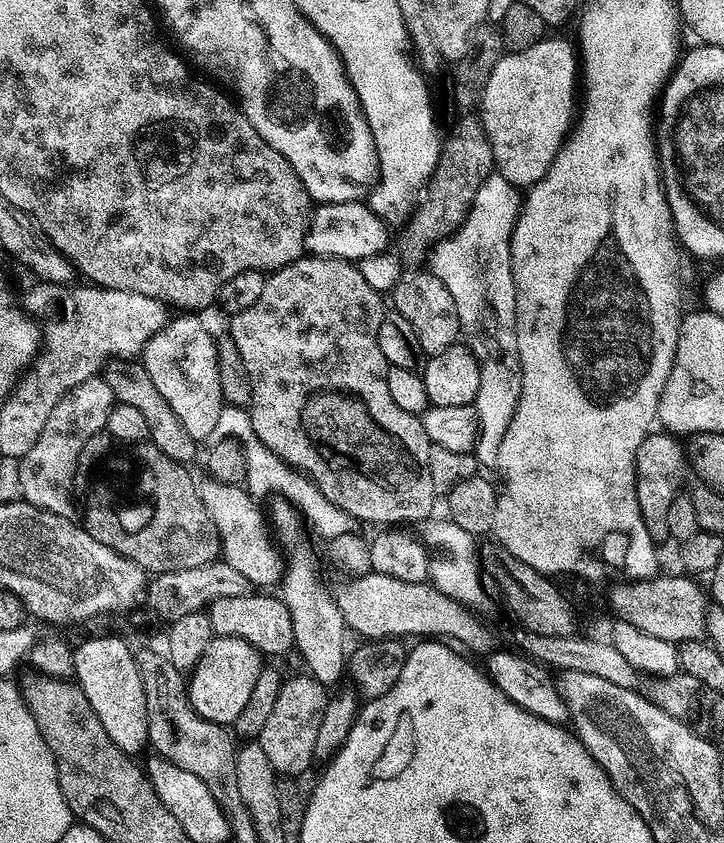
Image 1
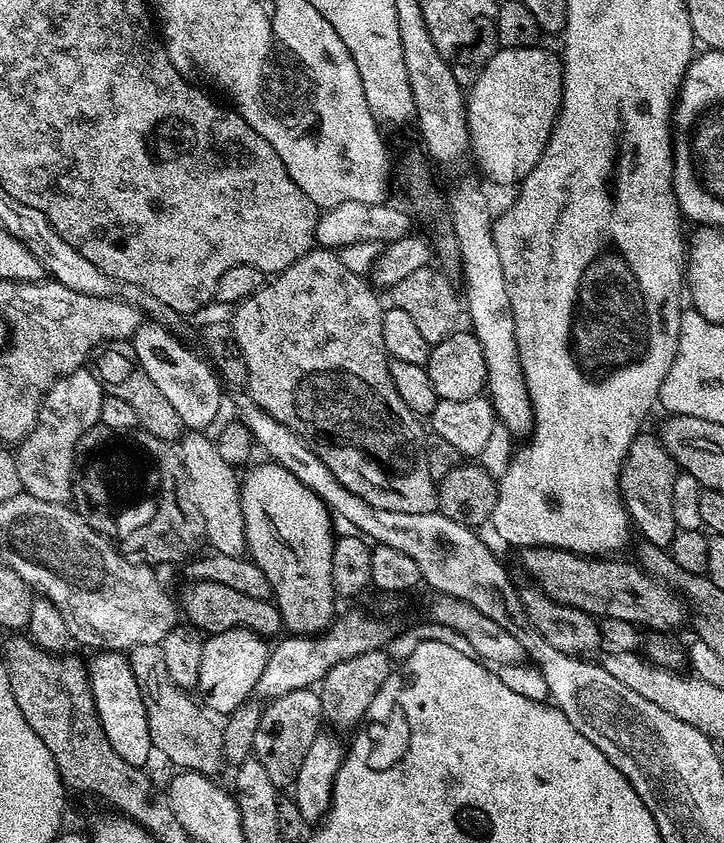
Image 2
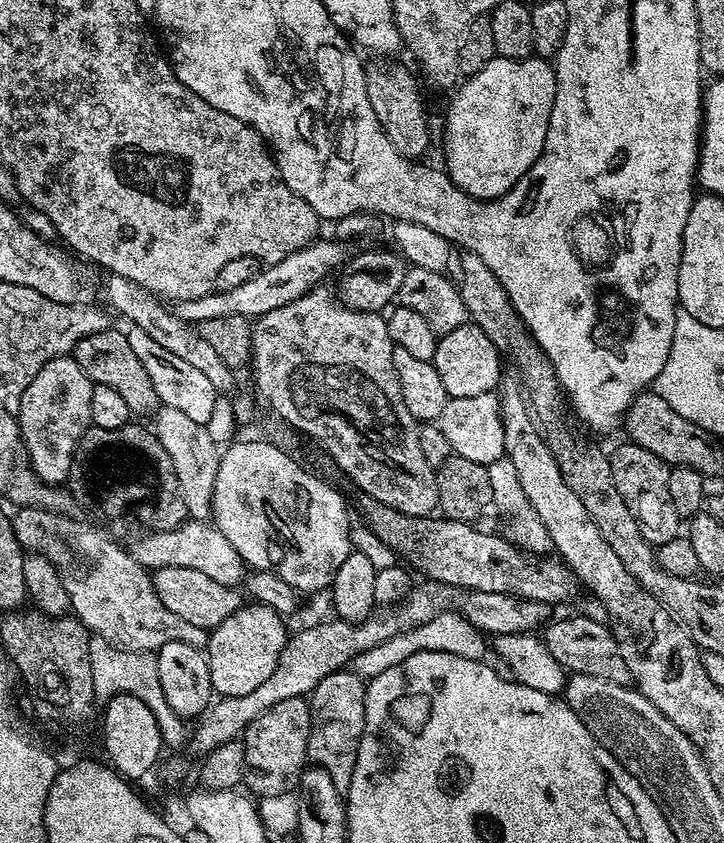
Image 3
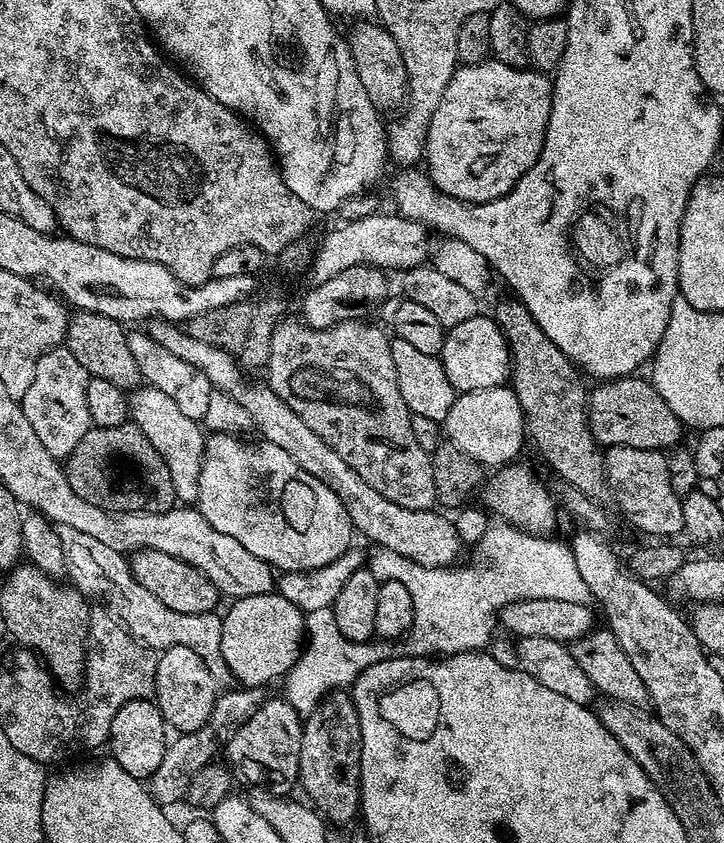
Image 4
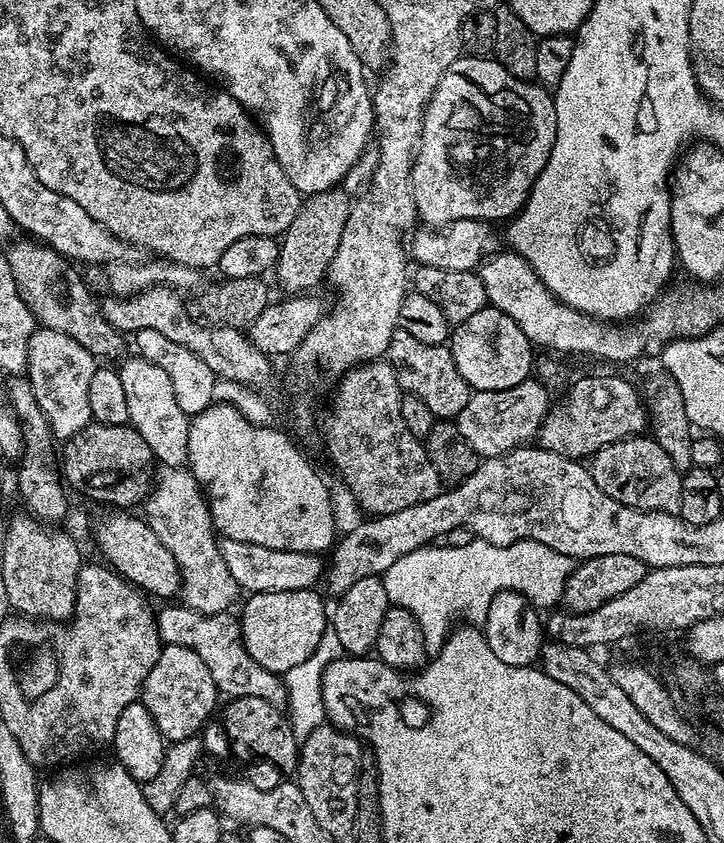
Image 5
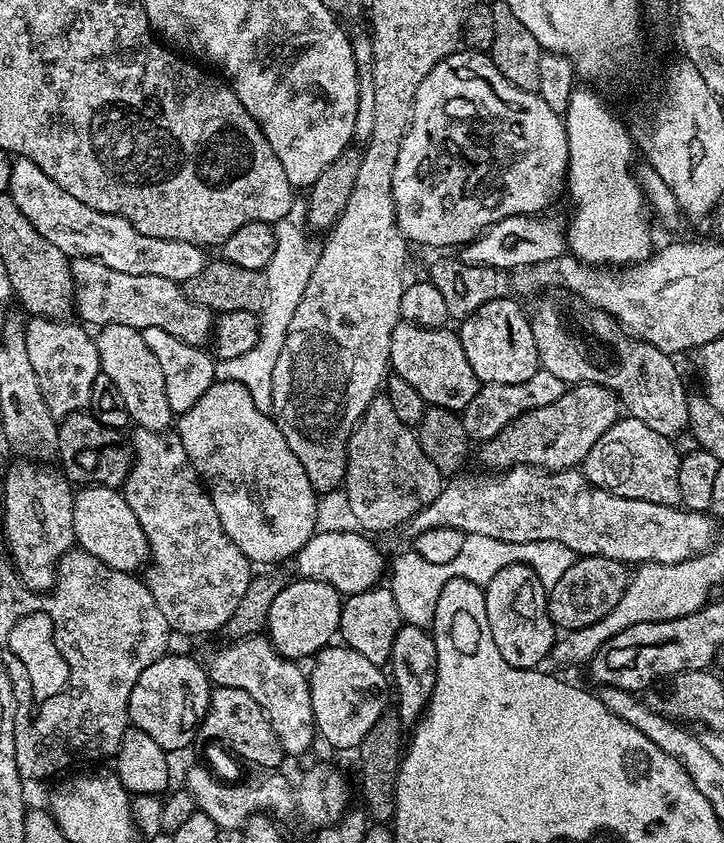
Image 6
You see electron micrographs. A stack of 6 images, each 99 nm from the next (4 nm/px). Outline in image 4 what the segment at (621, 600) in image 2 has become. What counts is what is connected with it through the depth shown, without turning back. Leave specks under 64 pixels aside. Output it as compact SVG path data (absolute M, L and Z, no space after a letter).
M152 318L147 321L146 331L158 346L166 346L170 354L182 358L182 362L190 362L198 370L206 374L212 383L213 389L219 389L232 397L233 402L241 409L248 411L250 419L256 423L256 428L261 432L263 439L274 446L282 446L306 474L314 474L318 482L322 482L334 494L338 494L338 502L346 506L346 514L350 518L353 529L360 532L368 540L373 540L380 548L389 548L394 554L402 558L410 558L427 568L446 568L457 563L460 556L462 543L455 529L453 521L443 516L440 510L410 510L406 506L398 506L398 502L390 502L390 498L382 498L370 482L366 482L346 462L342 462L342 454L331 448L267 383L254 384L244 380L246 372L241 367L239 359L233 353L222 350L218 346L210 346L210 342L198 342L179 323L170 320Z

